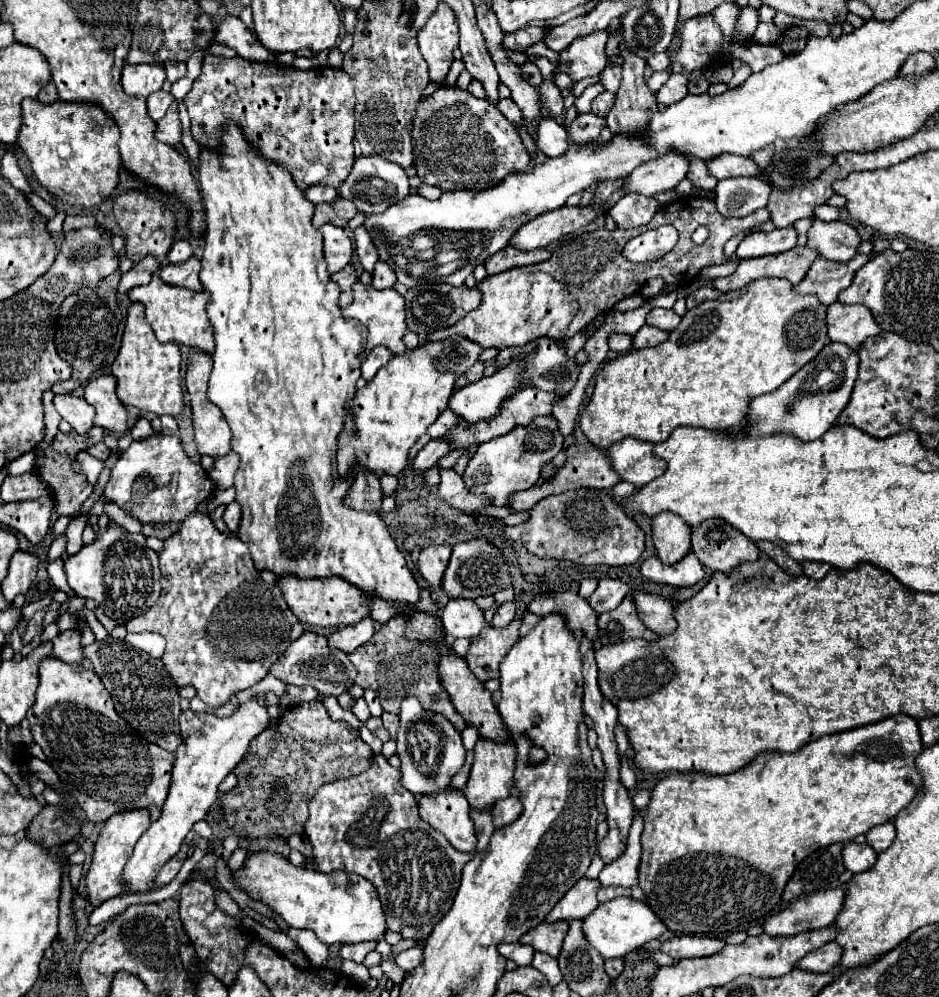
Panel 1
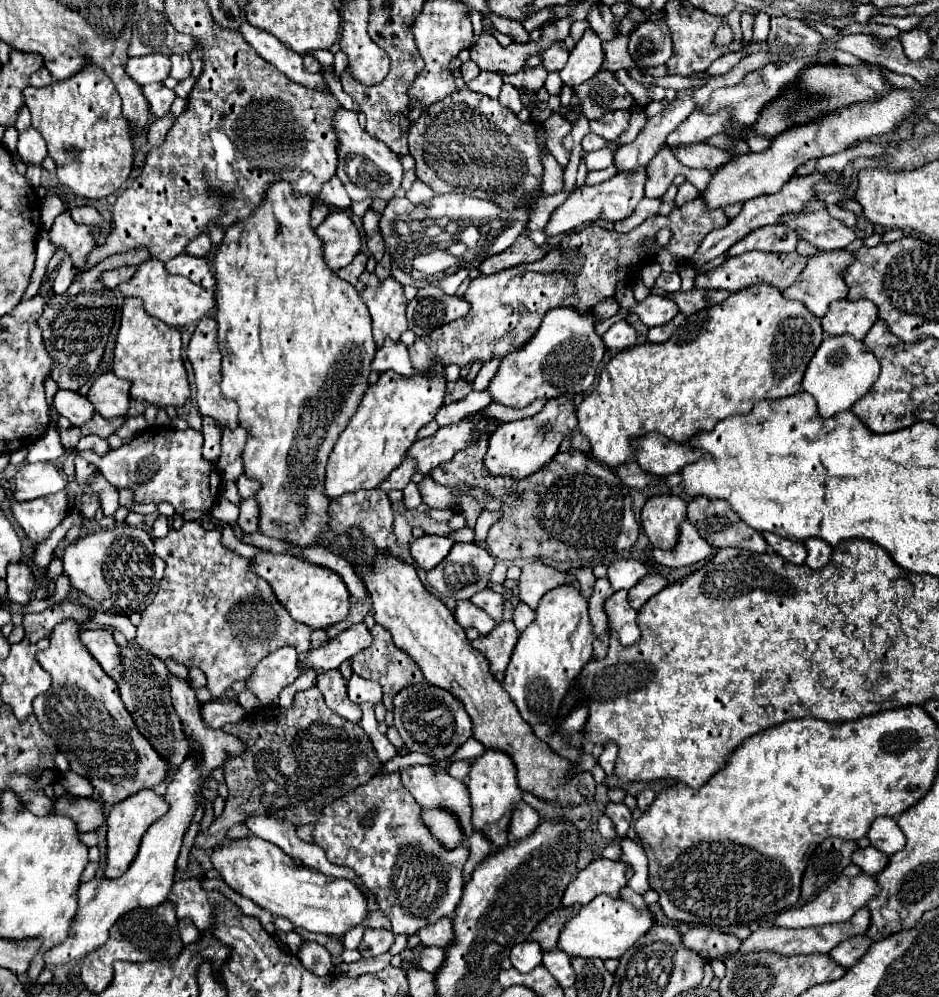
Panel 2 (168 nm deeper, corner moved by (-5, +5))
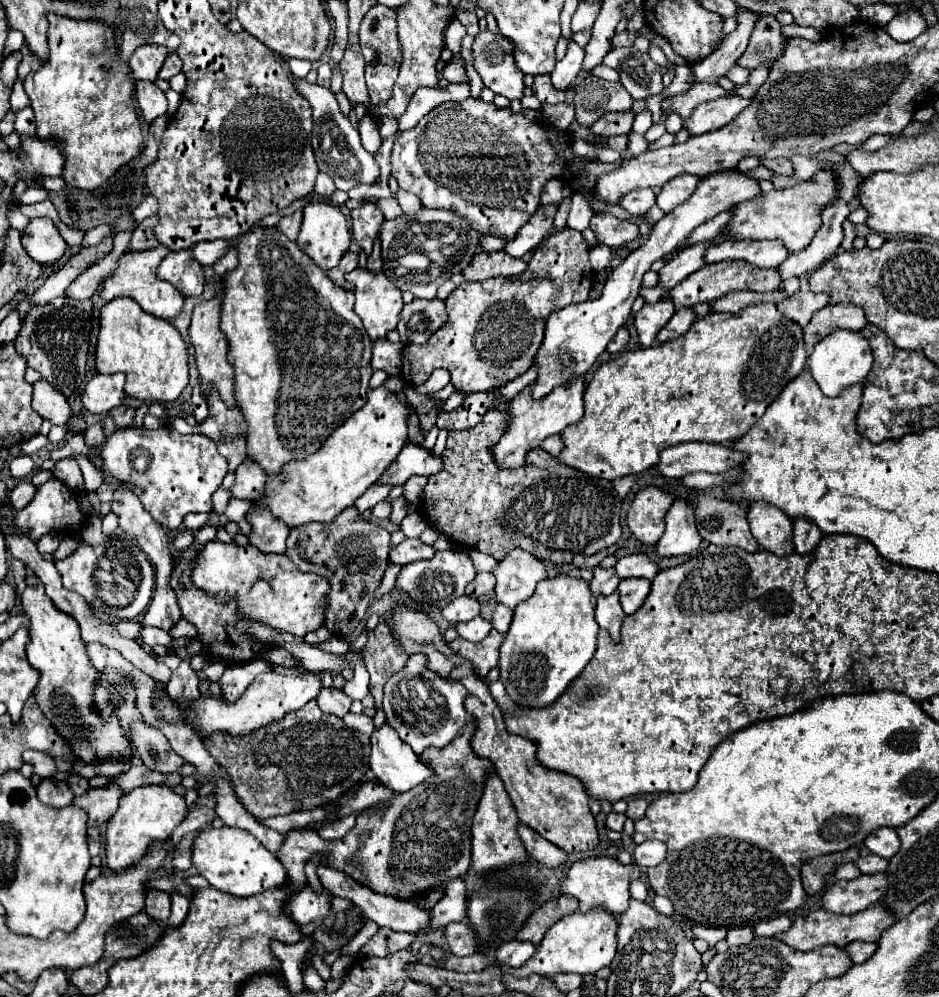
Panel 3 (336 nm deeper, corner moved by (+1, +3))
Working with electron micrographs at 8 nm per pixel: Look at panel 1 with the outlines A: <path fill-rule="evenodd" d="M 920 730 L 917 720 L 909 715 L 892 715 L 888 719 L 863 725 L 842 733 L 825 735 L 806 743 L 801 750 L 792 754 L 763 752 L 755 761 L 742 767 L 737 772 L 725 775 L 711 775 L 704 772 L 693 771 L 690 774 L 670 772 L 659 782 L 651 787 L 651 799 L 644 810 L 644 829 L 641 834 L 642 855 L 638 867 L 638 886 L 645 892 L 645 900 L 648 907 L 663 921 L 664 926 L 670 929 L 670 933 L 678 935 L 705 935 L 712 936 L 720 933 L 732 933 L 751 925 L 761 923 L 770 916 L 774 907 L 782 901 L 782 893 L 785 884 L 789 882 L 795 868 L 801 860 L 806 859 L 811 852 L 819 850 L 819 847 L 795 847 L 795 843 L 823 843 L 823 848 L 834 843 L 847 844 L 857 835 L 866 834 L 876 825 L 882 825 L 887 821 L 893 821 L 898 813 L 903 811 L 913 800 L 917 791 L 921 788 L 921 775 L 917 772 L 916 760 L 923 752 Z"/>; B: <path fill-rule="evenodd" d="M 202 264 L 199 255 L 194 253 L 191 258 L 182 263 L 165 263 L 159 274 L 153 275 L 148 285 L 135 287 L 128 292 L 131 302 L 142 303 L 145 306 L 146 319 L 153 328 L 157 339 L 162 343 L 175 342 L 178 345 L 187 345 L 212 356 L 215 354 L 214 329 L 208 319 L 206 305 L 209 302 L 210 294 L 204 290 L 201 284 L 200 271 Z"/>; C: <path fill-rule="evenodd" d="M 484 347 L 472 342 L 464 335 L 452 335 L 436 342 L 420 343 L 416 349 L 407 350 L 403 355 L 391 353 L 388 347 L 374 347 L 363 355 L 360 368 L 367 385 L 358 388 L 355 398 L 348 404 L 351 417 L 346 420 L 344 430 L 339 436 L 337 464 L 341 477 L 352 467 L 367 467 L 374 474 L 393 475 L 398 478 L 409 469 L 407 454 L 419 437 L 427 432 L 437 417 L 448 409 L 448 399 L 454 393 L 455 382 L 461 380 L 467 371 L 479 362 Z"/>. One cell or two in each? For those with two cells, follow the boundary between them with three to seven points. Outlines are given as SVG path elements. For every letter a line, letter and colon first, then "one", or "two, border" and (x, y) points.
A: one
B: two, border (158, 274), (168, 284), (190, 290), (203, 290)
C: two, border (393, 354), (381, 368), (368, 382)

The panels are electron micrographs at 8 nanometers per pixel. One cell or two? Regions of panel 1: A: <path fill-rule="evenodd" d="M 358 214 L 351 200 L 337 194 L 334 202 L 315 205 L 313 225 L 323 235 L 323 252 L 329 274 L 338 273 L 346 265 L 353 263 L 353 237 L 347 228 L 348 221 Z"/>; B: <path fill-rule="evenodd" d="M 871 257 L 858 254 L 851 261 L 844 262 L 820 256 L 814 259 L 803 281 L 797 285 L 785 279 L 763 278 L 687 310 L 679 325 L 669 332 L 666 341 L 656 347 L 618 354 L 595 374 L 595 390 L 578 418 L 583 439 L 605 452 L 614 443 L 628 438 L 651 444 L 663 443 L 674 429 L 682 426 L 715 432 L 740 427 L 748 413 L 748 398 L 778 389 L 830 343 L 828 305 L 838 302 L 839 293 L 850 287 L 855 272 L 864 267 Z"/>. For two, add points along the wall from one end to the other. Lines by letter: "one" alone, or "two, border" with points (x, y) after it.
A: two, border (319, 228), (326, 223), (345, 228)
B: two, border (795, 285), (794, 288), (798, 292), (802, 294), (813, 293), (827, 306)

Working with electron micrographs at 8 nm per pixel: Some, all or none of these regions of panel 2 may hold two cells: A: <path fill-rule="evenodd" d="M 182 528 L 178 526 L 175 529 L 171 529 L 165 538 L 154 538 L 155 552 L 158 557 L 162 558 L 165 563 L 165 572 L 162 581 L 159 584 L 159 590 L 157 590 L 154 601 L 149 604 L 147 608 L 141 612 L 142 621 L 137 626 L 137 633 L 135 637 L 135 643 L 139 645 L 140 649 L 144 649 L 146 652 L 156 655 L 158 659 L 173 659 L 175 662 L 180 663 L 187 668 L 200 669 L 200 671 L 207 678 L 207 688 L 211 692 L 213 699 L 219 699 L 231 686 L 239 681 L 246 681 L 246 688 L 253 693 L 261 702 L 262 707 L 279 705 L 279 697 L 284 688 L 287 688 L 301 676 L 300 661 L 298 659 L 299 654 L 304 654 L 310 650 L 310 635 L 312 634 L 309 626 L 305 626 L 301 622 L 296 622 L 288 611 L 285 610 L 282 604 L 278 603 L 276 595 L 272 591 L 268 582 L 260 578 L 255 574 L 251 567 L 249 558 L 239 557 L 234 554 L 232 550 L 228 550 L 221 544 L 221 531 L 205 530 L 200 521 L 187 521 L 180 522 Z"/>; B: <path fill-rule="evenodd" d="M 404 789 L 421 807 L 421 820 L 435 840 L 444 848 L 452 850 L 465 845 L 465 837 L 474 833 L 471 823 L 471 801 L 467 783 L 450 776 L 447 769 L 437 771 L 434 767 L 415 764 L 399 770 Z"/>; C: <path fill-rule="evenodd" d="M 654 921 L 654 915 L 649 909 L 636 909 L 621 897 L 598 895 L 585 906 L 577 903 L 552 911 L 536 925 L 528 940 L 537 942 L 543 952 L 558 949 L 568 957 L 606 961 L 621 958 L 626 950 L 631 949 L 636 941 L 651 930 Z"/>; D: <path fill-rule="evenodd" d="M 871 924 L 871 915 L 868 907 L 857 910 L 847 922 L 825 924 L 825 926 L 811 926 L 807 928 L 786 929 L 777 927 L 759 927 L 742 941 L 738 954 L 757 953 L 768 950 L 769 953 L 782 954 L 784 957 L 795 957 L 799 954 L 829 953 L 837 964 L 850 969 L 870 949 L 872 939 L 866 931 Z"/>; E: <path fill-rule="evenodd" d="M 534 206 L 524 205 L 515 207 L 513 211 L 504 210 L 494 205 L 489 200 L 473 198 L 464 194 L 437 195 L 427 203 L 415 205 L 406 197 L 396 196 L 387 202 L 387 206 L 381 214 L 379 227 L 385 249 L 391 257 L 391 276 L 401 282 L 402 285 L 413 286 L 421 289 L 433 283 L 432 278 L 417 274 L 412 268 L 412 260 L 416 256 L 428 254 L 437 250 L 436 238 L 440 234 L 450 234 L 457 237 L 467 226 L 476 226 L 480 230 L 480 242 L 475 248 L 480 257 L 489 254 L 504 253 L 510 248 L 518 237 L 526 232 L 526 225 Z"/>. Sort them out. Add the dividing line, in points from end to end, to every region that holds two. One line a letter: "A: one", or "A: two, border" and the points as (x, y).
A: two, border (298, 654), (290, 645), (283, 645), (268, 653), (255, 666), (246, 680)
B: two, border (421, 809), (442, 808), (447, 810), (459, 822), (465, 836)
C: two, border (581, 906), (563, 926), (555, 946), (556, 948)
D: two, border (864, 934), (851, 935), (828, 952)
E: one

